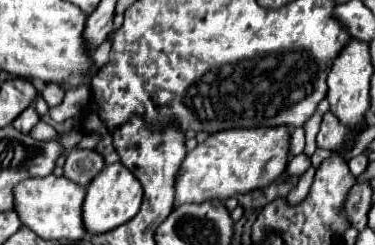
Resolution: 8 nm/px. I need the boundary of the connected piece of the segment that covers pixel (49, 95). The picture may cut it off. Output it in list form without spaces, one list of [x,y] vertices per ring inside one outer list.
[[[44,87],[42,97],[48,101],[48,105],[50,105],[50,107],[54,107],[54,105],[58,105],[58,103],[62,101],[64,91],[58,91],[58,87]]]

